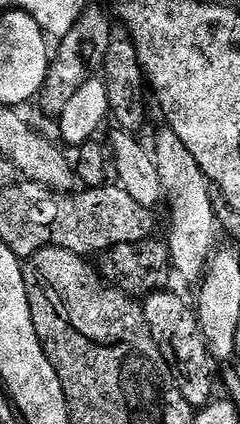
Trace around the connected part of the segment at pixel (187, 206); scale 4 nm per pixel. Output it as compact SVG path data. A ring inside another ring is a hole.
M167 126L162 127L157 141L151 144L151 155L157 162L161 191L167 204L169 200L167 243L172 271L176 275L178 272L187 283L196 285L204 277L211 253L215 248L213 243L217 240L217 232L219 236L214 193L199 162L191 158L191 150L187 150L187 146L179 142L179 134L175 134Z

